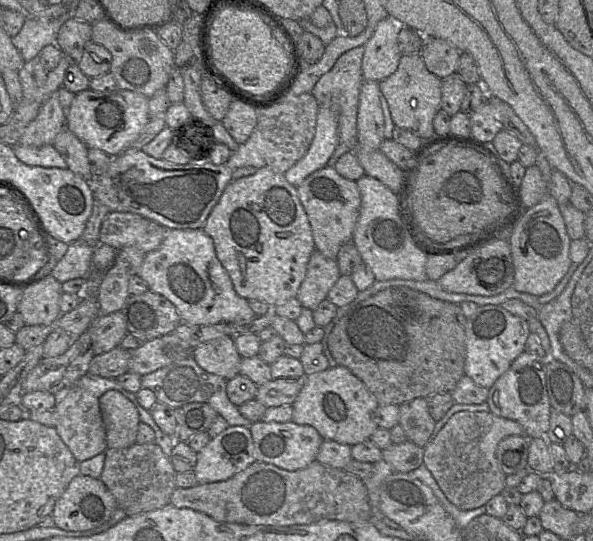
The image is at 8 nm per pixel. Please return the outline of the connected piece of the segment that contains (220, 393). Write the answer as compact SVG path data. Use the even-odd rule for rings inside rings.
M190 355L182 360L171 363L154 372L141 377L141 388L151 390L158 402L171 408L180 408L188 403L198 402L209 404L218 415L223 417L229 426L250 426L250 422L244 418L227 397L227 380L221 376L209 373L202 369Z

